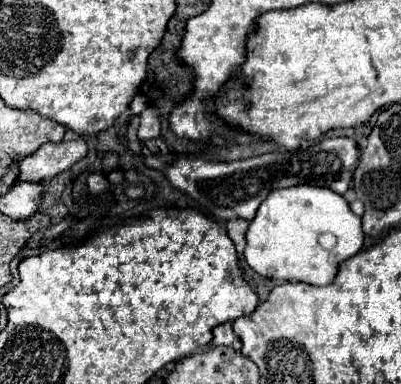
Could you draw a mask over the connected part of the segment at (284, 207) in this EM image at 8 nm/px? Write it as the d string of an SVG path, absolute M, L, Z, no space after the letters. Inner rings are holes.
M297 185L275 189L259 205L247 229L245 261L263 277L283 281L303 281L309 285L329 285L337 265L359 253L363 247L361 219L349 209L343 195L327 187ZM327 243L335 243L325 249Z

